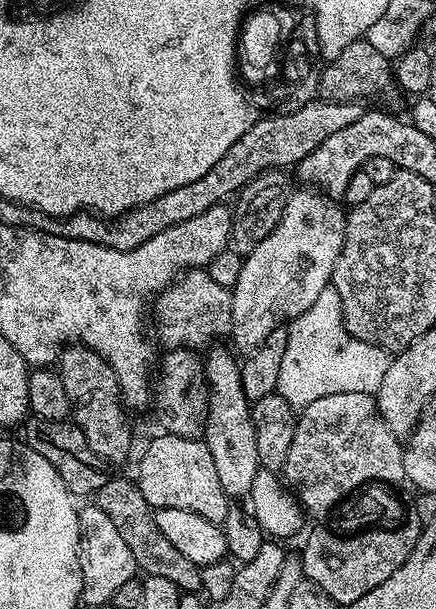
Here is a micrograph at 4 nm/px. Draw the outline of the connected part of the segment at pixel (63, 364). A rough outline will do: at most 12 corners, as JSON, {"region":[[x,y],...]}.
{"region":[[68,346],[57,371],[70,419],[108,465],[125,463],[131,424],[113,366]]}

